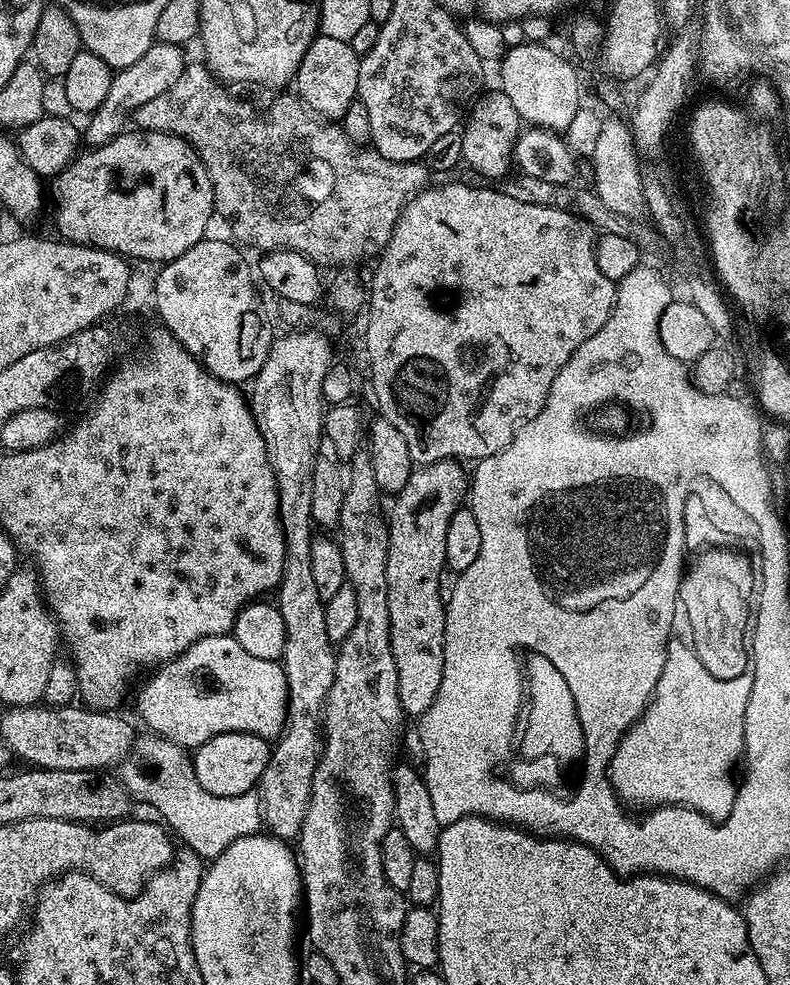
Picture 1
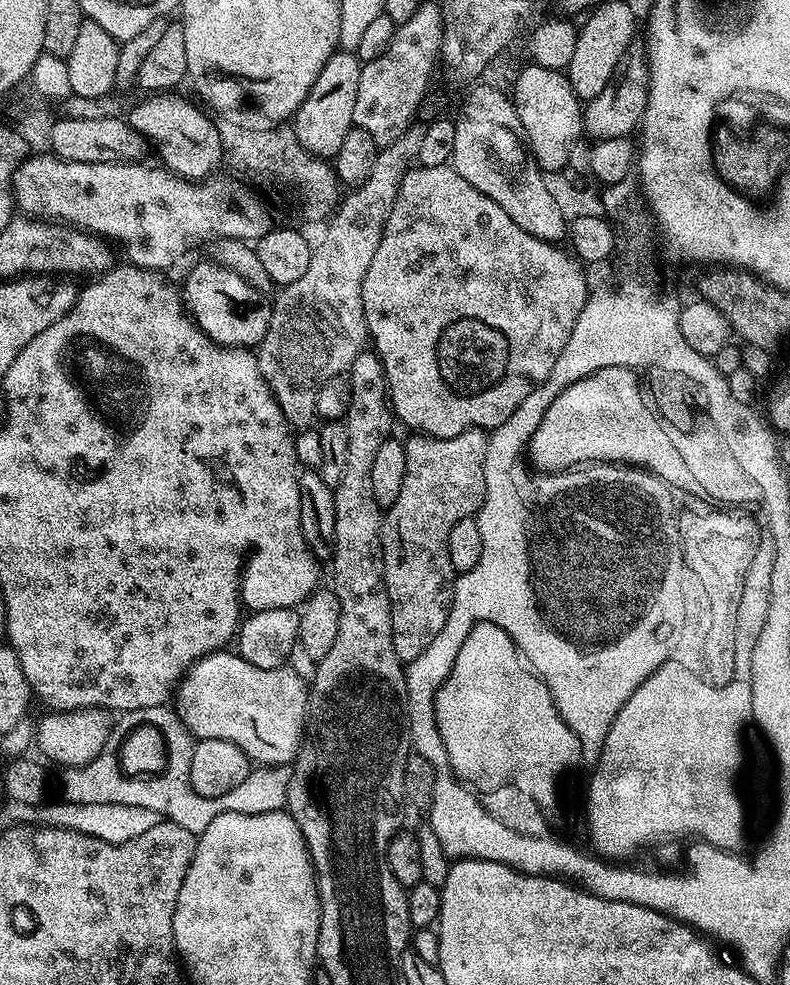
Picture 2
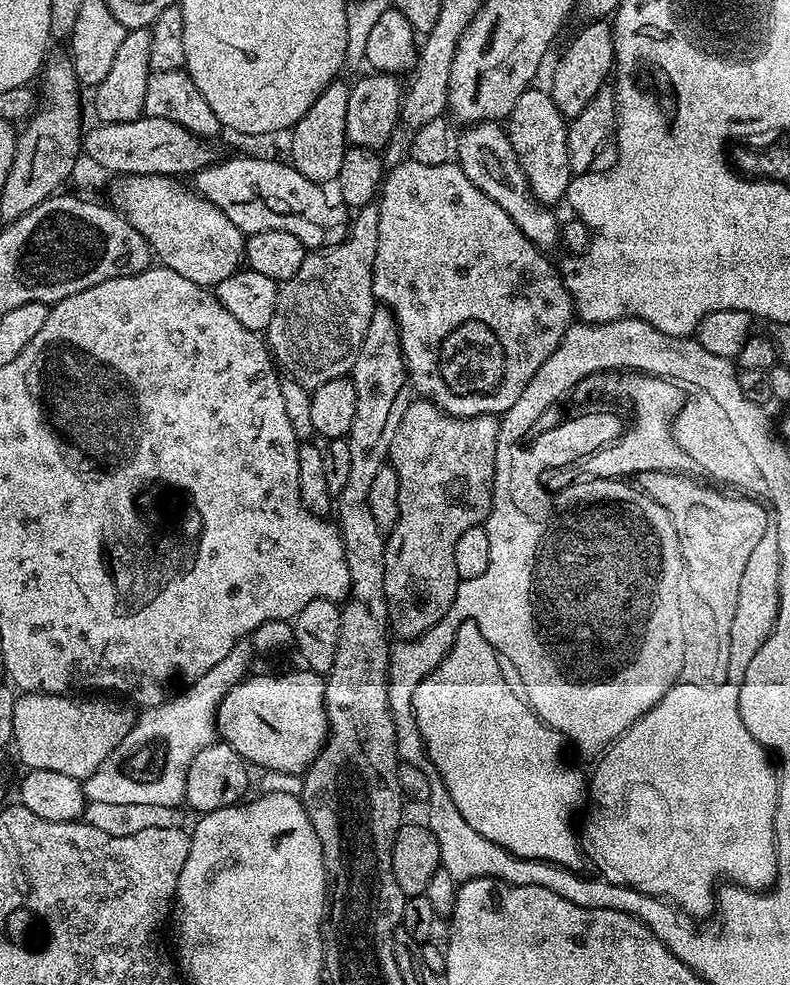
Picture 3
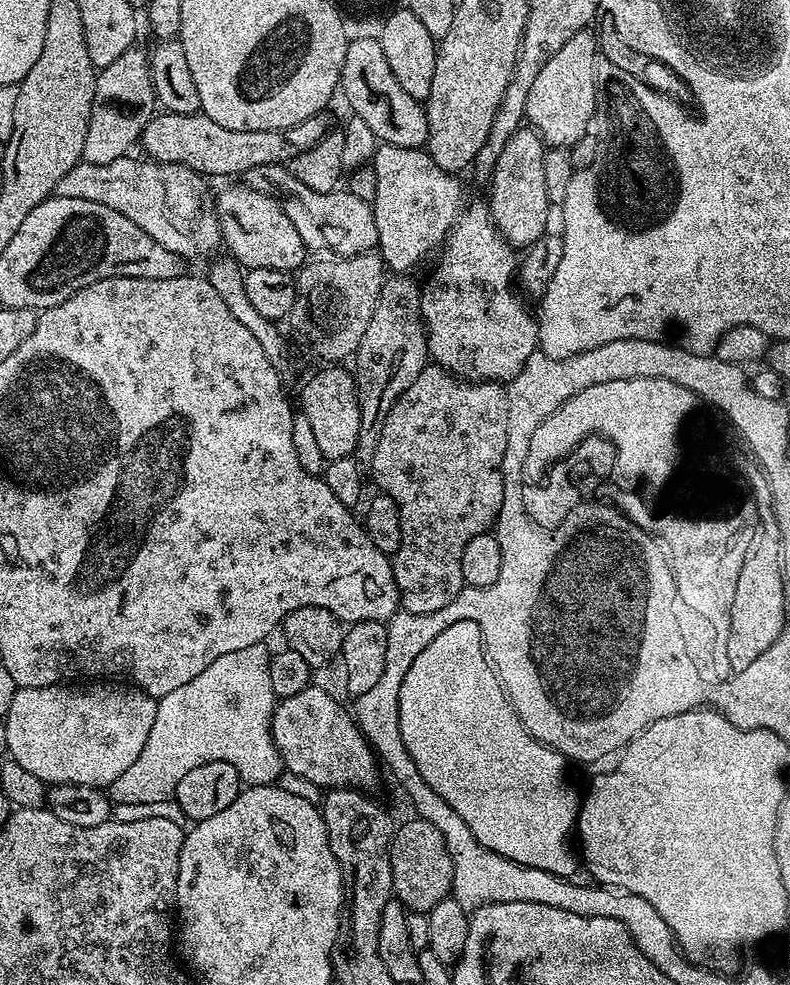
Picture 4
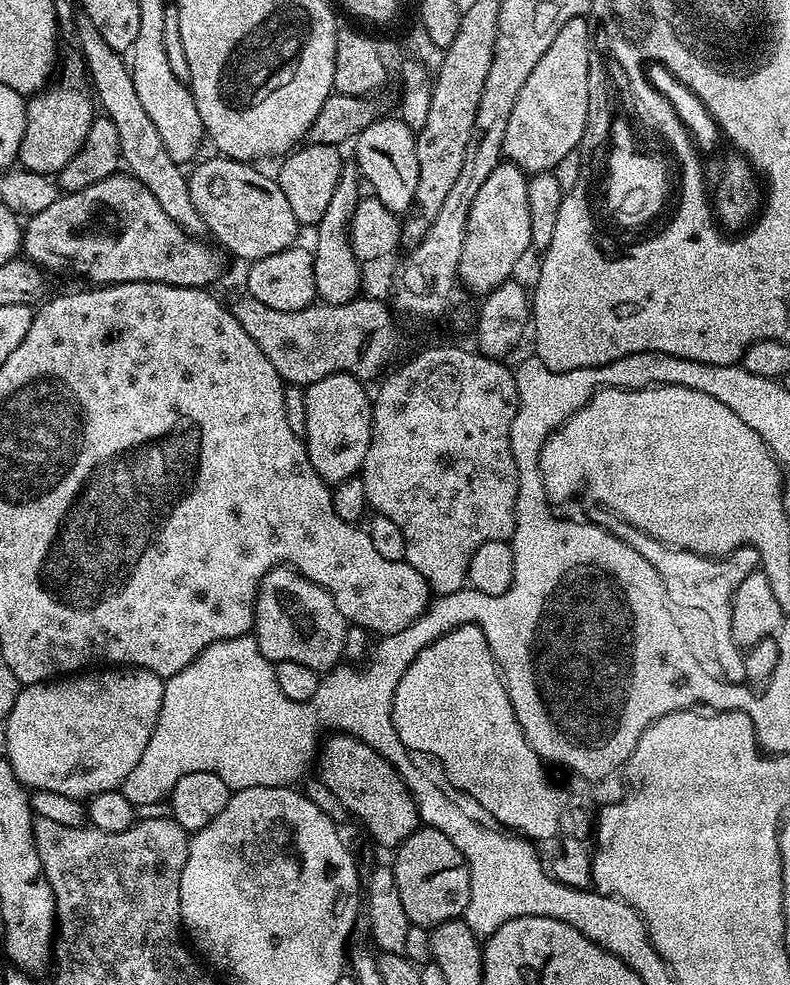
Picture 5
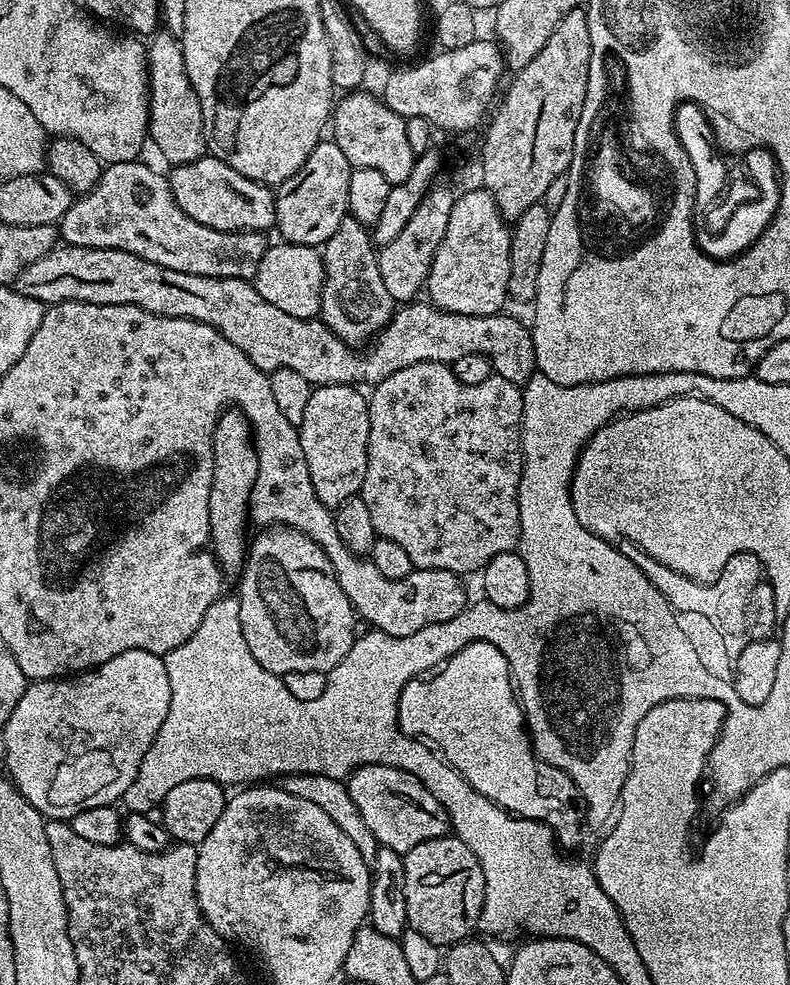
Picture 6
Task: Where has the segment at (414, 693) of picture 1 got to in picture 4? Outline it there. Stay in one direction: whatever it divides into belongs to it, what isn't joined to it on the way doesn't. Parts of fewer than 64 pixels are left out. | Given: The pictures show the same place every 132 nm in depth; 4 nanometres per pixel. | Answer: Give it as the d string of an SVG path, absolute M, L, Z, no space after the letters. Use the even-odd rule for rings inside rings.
M429 363L427 368L410 382L410 386L394 402L394 410L386 417L386 426L382 426L382 438L378 438L376 453L372 455L370 476L376 479L376 484L381 493L394 502L398 502L398 514L402 518L402 546L391 556L392 569L396 585L400 591L400 606L403 611L410 614L430 614L434 610L442 610L446 602L454 602L460 592L465 591L466 585L462 578L462 550L466 550L466 542L478 534L489 531L495 525L498 514L502 510L502 498L504 497L504 455L506 454L506 430L510 418L510 402L508 401L508 389L500 382L473 382L462 380L459 376L440 367L439 364Z

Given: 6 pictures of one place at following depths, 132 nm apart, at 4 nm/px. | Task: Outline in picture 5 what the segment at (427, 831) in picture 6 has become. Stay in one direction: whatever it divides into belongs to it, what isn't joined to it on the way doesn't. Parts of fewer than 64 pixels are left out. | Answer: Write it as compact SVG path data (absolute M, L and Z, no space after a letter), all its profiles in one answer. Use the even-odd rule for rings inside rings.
M332 734L323 741L318 752L320 780L328 787L328 792L348 812L353 812L364 823L364 828L384 848L395 850L401 842L410 838L421 827L420 814L416 803L408 793L406 782L366 742L353 736Z

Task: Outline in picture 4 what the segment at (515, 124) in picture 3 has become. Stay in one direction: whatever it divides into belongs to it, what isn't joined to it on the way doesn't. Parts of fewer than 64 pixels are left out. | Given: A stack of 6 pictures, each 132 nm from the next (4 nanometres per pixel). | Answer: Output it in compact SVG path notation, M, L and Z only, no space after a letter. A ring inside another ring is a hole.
M521 126L512 135L510 142L498 154L498 162L490 173L492 179L492 221L500 229L504 239L517 250L527 249L538 238L549 231L548 228L548 195L546 194L546 177L542 158L546 145L539 132L531 126Z

